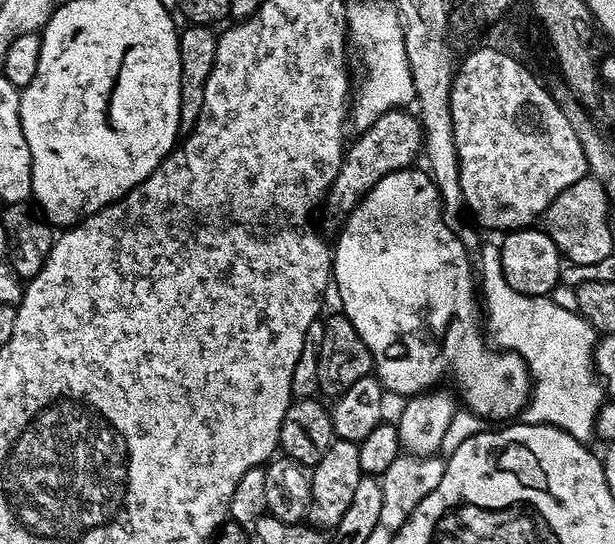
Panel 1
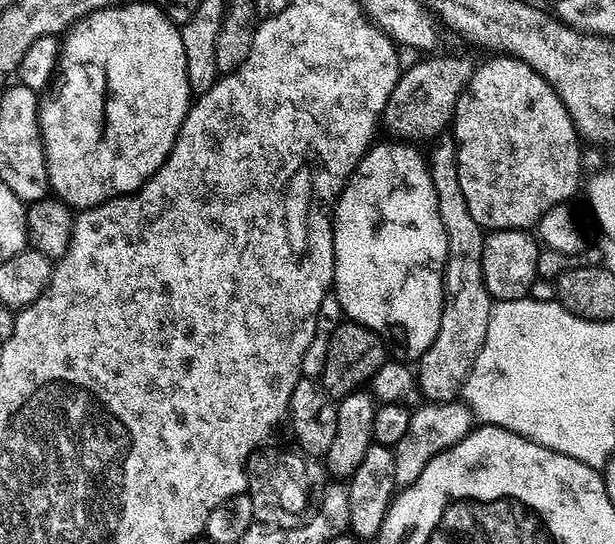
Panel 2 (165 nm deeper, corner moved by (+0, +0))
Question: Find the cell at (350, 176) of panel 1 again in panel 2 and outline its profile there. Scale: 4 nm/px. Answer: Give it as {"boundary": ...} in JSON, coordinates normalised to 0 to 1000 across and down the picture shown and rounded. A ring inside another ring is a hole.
{"boundary":[[[709,103],[683,107],[672,125],[659,123],[647,151],[624,197],[621,235],[633,243],[633,252],[650,261],[683,261],[676,257],[707,259],[737,226],[741,188],[754,167],[769,119],[746,110],[741,103]]]}

